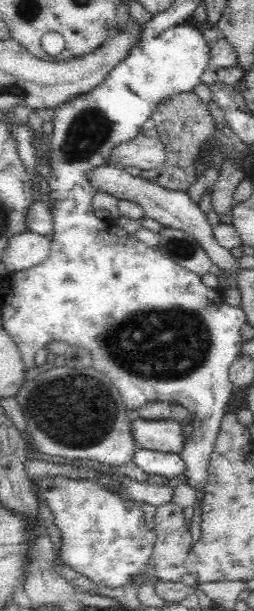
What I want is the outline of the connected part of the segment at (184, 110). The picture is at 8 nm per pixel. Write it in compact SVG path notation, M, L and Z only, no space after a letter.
M190 91L174 94L164 100L153 110L151 118L154 122L153 132L165 146L166 161L158 169L143 171L140 177L160 187L186 193L197 182L193 167L200 156L199 151L210 140L210 136L214 136L213 116L207 104L194 91Z

